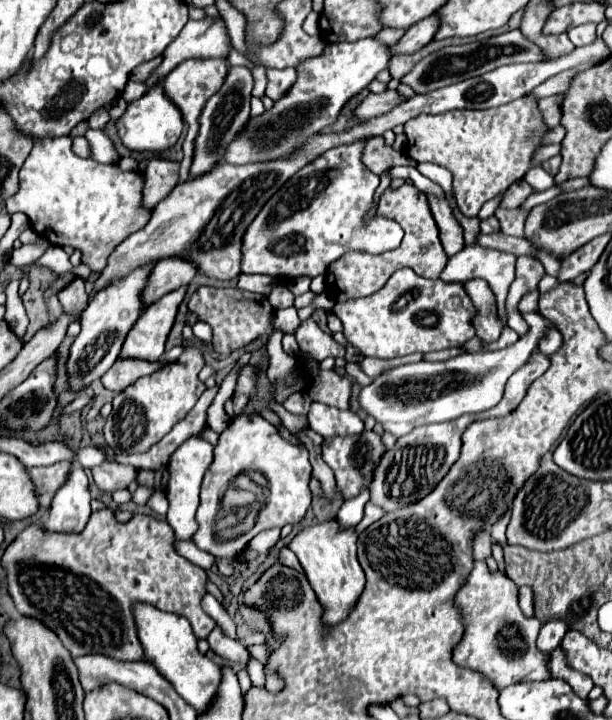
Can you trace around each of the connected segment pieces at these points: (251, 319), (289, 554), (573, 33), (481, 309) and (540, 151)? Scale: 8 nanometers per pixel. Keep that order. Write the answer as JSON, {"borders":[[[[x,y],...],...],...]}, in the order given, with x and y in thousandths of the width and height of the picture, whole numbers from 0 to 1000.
{"borders":[[[[327,397],[310,419],[307,419],[310,433],[324,436],[327,444],[340,447],[350,456],[350,469],[346,481],[353,492],[379,492],[412,472],[425,467],[441,467],[448,461],[448,428],[438,419],[431,408],[415,408],[402,406],[392,400],[350,400],[350,397]]],[[[462,760],[459,763],[456,771],[456,781],[487,794],[493,794],[493,797],[498,799],[497,792],[492,788],[487,775],[471,760]]],[[[951,33],[951,36],[931,39],[928,42],[928,50],[938,58],[938,64],[967,61],[974,56],[974,33]]],[[[768,389],[768,392],[758,392],[758,403],[765,406],[765,411],[778,428],[778,439],[775,439],[778,467],[791,475],[814,472],[824,454],[814,439],[810,414],[807,414],[807,406],[801,403],[801,397],[794,397],[794,392],[788,392],[788,389]]],[[[899,200],[899,203],[882,203],[882,206],[876,206],[876,211],[873,211],[873,228],[879,231],[879,228],[886,228],[889,222],[895,222],[895,219],[908,217],[912,211],[915,211],[915,200]]]]}

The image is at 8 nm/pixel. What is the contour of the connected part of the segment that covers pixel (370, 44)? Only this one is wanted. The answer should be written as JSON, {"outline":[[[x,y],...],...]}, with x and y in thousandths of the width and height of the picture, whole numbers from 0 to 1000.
{"outline":[[[611,53],[533,61],[529,72],[520,81],[503,81],[500,86],[493,86],[493,92],[487,92],[484,114],[458,139],[448,142],[441,153],[431,153],[431,158],[412,161],[405,167],[389,192],[376,197],[376,203],[369,203],[363,222],[389,231],[467,219],[467,214],[493,203],[500,192],[523,186],[533,175],[542,175],[565,142],[588,131],[614,108],[614,103],[634,92],[634,83],[634,64],[621,61]]]}

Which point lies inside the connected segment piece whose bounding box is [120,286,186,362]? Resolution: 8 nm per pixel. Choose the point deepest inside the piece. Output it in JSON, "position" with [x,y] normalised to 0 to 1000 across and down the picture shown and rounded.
{"position":[239,472]}

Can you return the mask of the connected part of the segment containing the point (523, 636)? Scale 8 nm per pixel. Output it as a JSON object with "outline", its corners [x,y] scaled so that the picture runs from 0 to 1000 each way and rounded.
{"outline":[[[791,778],[775,781],[748,828],[742,828],[742,842],[748,842],[758,867],[758,886],[739,906],[739,917],[748,925],[791,936],[814,958],[843,947],[899,942],[892,931],[895,911],[876,900],[879,869],[886,867],[856,856],[846,842],[846,814],[824,794],[804,794]]]}

